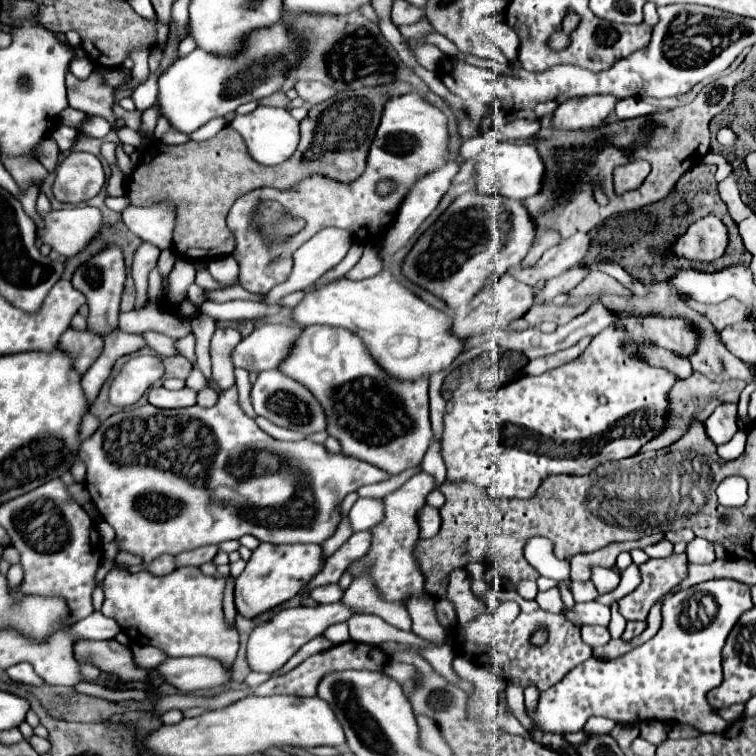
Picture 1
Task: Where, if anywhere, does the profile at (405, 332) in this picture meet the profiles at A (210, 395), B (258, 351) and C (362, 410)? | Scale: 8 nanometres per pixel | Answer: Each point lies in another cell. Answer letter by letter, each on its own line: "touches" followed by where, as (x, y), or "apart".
A: apart
B: touches (299, 325)
C: touches (367, 350)

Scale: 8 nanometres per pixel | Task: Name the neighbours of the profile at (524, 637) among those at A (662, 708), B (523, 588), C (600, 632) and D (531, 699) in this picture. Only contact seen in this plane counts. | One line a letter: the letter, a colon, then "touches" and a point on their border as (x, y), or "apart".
A: touches (566, 674)
B: touches (521, 595)
C: touches (583, 639)
D: touches (534, 685)

